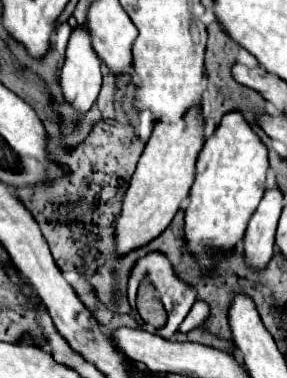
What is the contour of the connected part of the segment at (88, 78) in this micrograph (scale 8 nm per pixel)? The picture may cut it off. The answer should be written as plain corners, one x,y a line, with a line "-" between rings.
88,26
72,28
66,60
60,72
60,84
64,98
72,102
80,112
86,112
100,92
100,58
92,46
92,34

